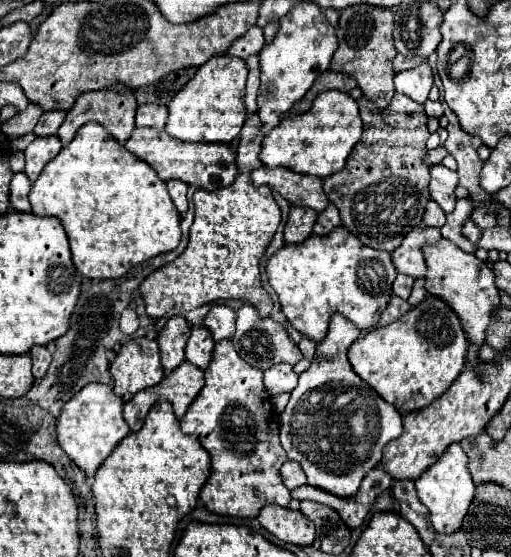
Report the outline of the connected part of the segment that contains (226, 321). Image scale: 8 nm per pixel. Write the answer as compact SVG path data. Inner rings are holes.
M213 306L209 310L209 314L203 320L203 326L211 332L213 340L225 340L225 338L233 338L235 334L235 312L229 306Z

